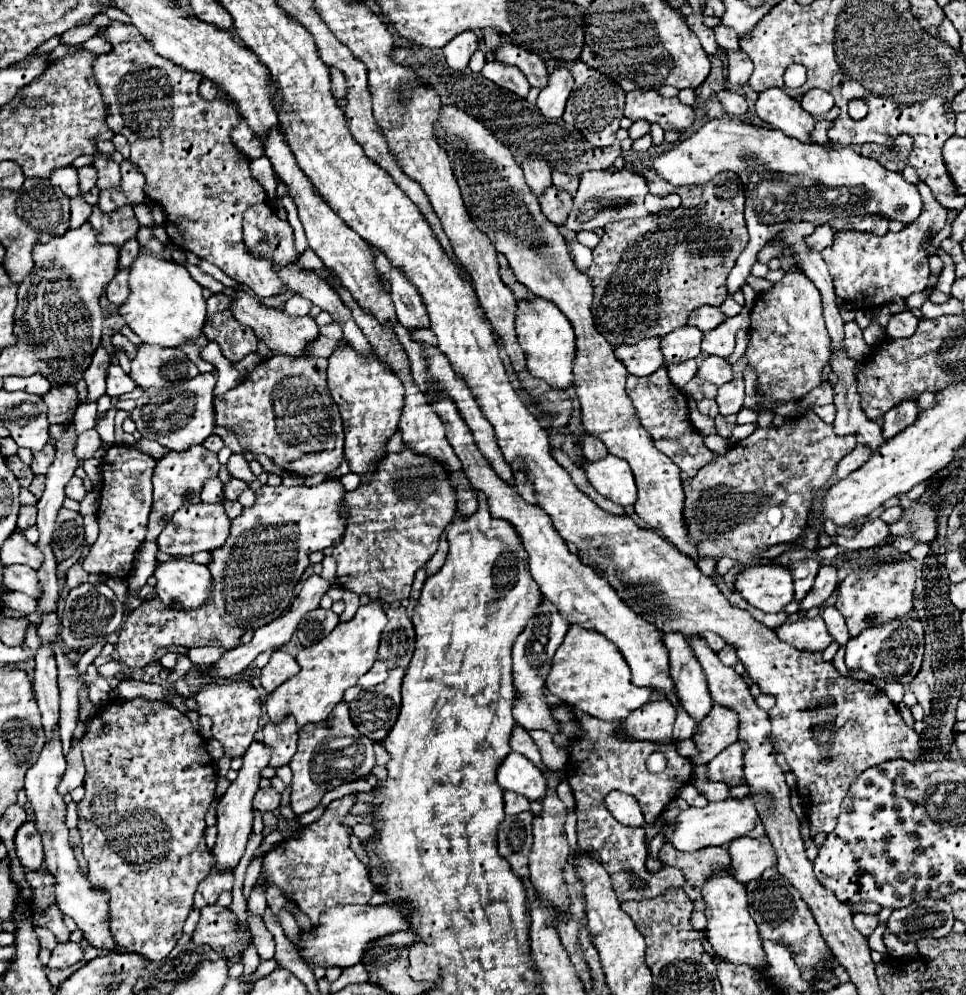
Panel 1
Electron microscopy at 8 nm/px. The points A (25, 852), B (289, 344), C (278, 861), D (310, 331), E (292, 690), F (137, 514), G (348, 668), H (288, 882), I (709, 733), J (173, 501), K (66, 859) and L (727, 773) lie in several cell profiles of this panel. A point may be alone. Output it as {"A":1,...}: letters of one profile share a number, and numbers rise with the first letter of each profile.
{"A":1,"B":2,"C":3,"D":2,"E":4,"F":5,"G":4,"H":3,"I":6,"J":7,"K":8,"L":9}

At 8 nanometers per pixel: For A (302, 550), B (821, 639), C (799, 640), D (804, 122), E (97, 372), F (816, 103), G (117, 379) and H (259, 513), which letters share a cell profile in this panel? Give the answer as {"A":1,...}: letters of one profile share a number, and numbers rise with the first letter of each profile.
{"A":1,"B":2,"C":2,"D":3,"E":4,"F":5,"G":6,"H":1}

